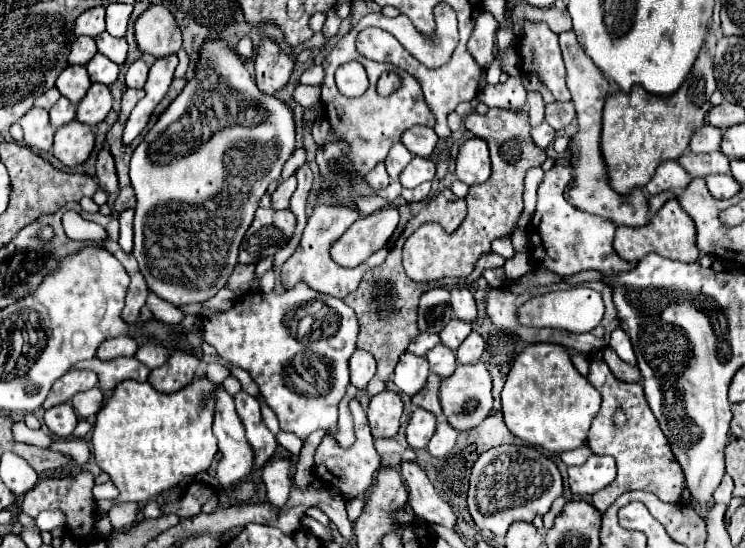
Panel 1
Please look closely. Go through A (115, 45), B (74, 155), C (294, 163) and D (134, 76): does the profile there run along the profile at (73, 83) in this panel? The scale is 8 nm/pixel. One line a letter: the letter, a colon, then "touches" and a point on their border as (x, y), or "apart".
A: apart
B: apart
C: apart
D: apart

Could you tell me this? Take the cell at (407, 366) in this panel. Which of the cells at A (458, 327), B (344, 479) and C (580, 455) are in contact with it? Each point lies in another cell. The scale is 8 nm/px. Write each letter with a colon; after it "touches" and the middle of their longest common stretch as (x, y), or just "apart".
A: apart
B: apart
C: apart

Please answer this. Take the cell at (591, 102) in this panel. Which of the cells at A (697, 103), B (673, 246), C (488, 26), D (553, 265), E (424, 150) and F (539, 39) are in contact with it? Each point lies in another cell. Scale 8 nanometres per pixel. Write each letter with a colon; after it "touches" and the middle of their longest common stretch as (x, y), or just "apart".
A: touches (603, 160)
B: touches (634, 227)
C: apart
D: touches (576, 206)
E: apart
F: touches (564, 66)

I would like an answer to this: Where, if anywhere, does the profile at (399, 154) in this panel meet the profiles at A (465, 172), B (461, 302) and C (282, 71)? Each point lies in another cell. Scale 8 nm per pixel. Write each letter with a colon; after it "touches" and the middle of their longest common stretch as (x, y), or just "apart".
A: apart
B: apart
C: apart

